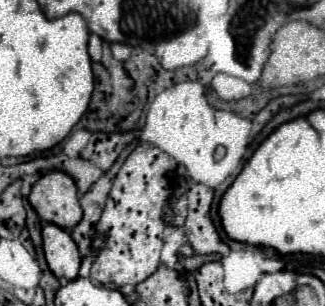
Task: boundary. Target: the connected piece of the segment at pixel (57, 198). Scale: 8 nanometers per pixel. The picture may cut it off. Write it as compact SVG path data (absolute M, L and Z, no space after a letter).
M63 171L41 175L27 199L43 221L59 225L65 231L71 231L83 217L75 181Z

